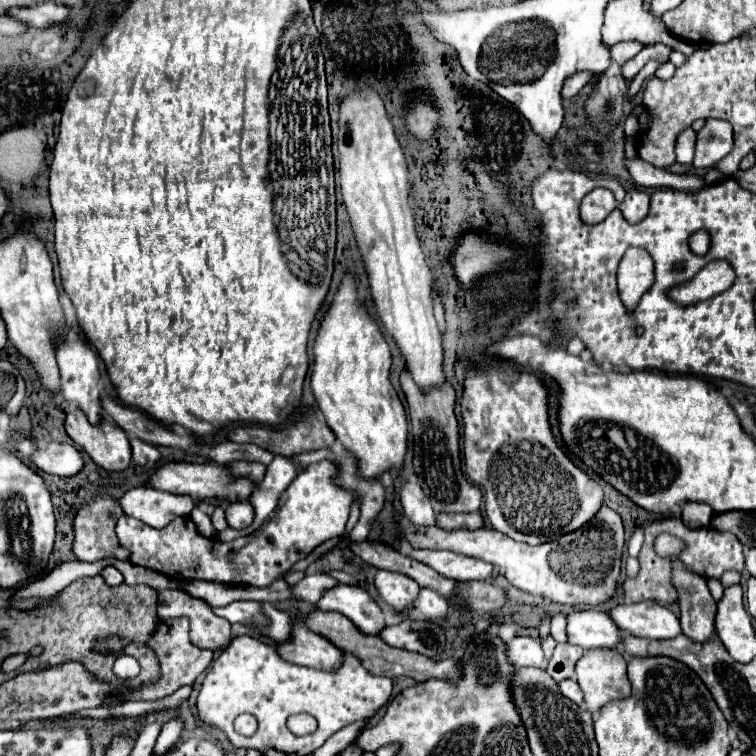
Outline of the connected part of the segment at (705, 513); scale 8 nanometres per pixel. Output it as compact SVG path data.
M687 502L683 506L683 522L691 528L709 526L711 522L711 508L701 502Z

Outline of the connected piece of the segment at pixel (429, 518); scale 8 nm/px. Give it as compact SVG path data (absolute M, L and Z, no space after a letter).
M407 480L401 486L401 506L405 516L415 522L415 524L435 524L435 512L431 508L431 502L427 500L427 496L423 494L421 486L413 480Z

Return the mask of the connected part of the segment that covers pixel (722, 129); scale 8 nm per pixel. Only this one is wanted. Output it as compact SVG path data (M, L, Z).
M707 120L697 132L695 168L711 168L733 150L733 130L727 120Z

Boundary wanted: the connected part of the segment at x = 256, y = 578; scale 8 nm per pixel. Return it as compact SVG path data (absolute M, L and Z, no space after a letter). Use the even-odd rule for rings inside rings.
M321 460L301 470L279 498L277 510L269 516L261 530L233 542L203 538L191 518L175 518L171 524L157 530L123 514L117 520L115 532L121 546L131 552L131 564L157 570L173 580L211 580L265 588L285 574L295 562L311 554L319 544L345 532L349 506L355 500L355 494L333 482L337 472L339 468L331 460Z

